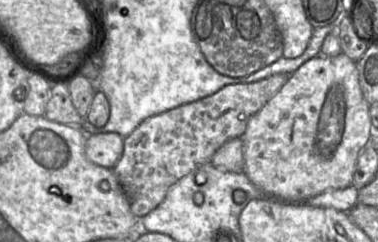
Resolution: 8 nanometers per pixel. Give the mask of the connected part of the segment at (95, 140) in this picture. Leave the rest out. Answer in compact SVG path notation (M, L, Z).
M114 132L87 135L85 141L86 158L108 169L114 168L122 156L123 149L124 138Z

